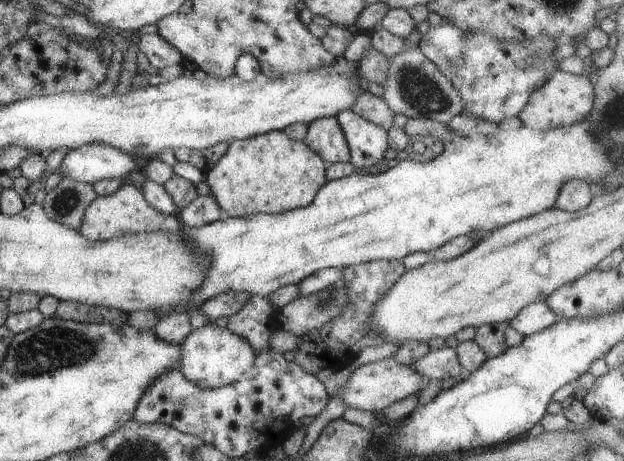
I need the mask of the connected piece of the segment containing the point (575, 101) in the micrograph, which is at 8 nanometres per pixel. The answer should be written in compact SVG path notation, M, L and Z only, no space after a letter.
M555 70L543 85L539 85L539 89L529 95L527 103L517 113L517 118L521 121L521 126L537 131L571 125L588 115L593 103L593 89L594 85L589 82L587 76Z

